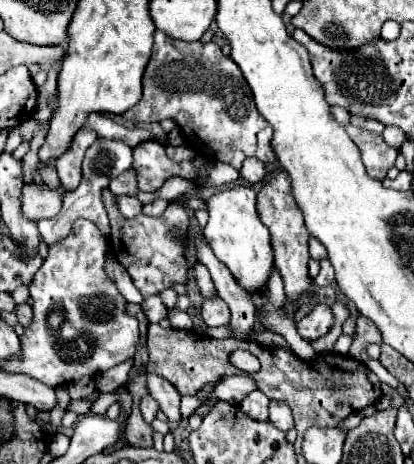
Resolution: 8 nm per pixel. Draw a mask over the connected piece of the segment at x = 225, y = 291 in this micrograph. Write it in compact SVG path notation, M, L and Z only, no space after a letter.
M203 236L197 238L197 256L199 262L203 262L215 282L215 288L219 292L219 296L227 302L227 306L231 308L231 324L235 330L235 338L239 340L247 340L247 334L253 330L255 326L255 306L251 302L253 294L249 294L247 290L241 290L239 284L235 282L235 278L229 274L227 266L223 266L215 254L211 252L209 244L203 240Z

